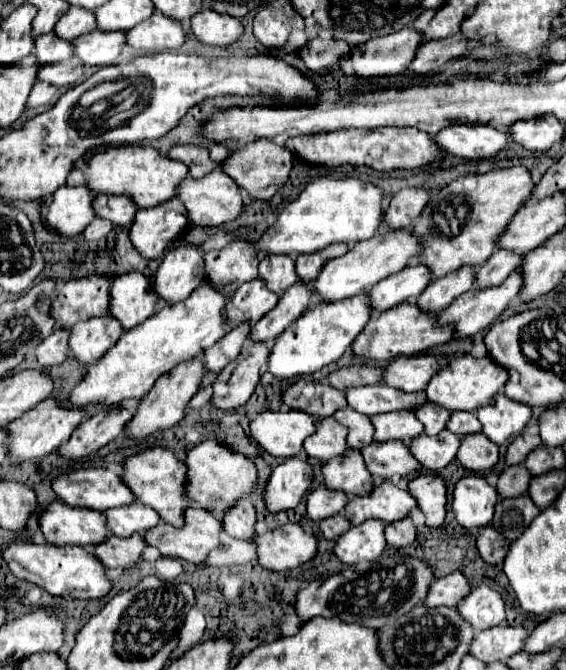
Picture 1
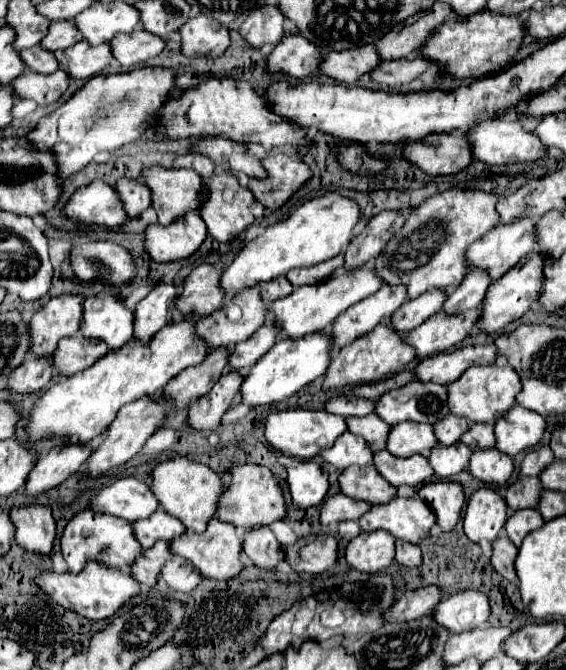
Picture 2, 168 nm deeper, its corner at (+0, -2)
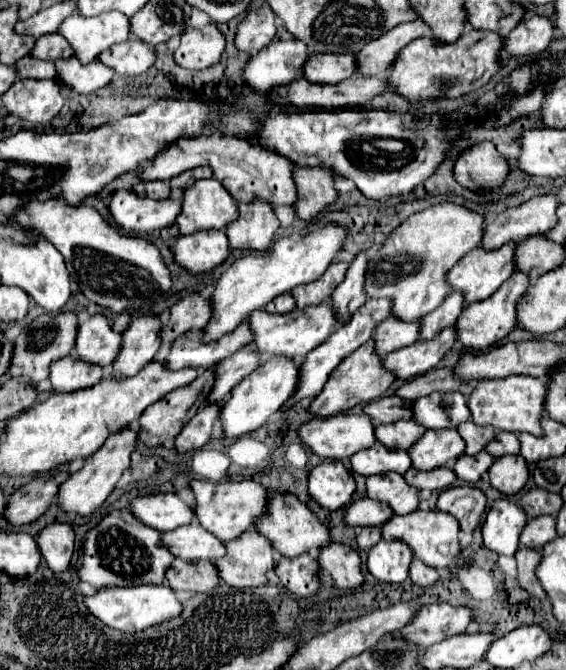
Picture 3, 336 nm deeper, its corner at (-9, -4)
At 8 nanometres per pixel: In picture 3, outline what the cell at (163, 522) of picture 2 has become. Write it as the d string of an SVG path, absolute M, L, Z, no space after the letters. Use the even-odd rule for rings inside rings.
M196 520L190 522L190 526L178 526L178 530L162 532L160 542L182 560L216 560L226 552L222 542Z

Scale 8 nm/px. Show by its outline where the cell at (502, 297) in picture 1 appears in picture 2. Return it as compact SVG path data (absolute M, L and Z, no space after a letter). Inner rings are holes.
M479 308L461 312L457 316L441 316L439 312L409 334L405 334L403 342L415 348L417 358L427 358L439 352L453 350L467 338L469 330L477 324L479 314Z

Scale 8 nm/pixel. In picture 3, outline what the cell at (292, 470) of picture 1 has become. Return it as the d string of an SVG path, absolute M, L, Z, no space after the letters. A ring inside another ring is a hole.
M322 462L308 476L310 496L326 510L348 506L354 490L354 478L342 462Z

